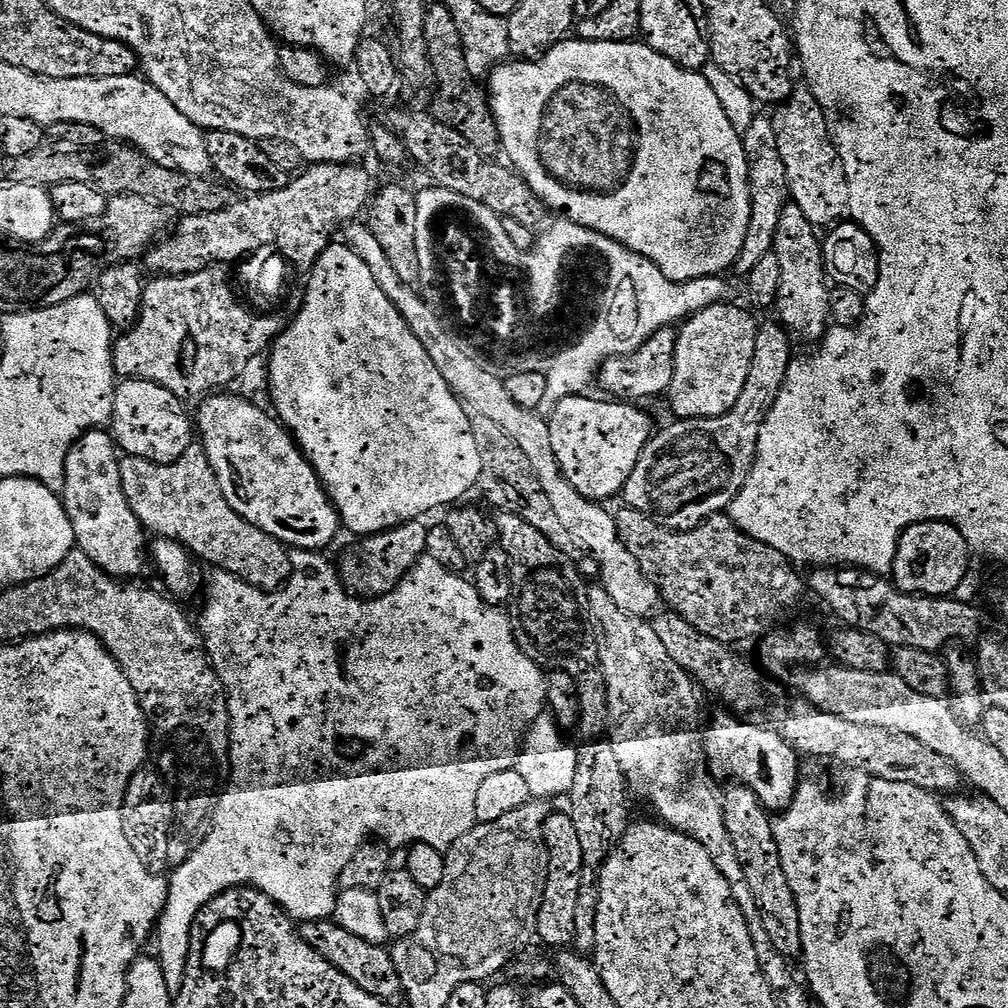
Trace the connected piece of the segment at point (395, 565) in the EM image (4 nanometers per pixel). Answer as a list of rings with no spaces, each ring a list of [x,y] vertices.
[[[409,520],[390,531],[359,539],[338,563],[338,575],[343,586],[361,598],[384,596],[399,584],[417,561],[425,555],[428,530],[420,520]]]

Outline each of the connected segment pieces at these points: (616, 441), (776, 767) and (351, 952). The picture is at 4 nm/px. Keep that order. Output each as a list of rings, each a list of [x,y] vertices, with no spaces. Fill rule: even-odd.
[[[588,394],[568,396],[553,407],[556,409],[548,420],[550,442],[556,461],[560,463],[560,471],[578,494],[595,502],[607,502],[611,496],[619,497],[623,493],[624,484],[630,478],[642,450],[654,435],[652,420],[640,409],[643,407],[632,402],[613,402],[608,398],[603,399],[591,400]]]
[[[735,715],[720,716],[705,732],[702,732],[702,752],[709,756],[708,764],[716,776],[729,776],[729,781],[744,784],[754,792],[760,803],[769,810],[783,810],[791,804],[796,797],[796,789],[801,783],[800,761],[801,757],[780,735],[779,731],[763,728],[760,724],[747,724],[748,720],[737,718]]]
[[[331,919],[310,920],[301,923],[298,931],[300,937],[315,952],[322,954],[322,958],[326,958],[326,962],[330,962],[330,966],[342,970],[342,974],[346,974],[346,978],[350,978],[358,986],[362,986],[362,990],[374,994],[380,1000],[389,1002],[395,1001],[395,996],[401,995],[398,970],[394,970],[392,954],[387,947],[380,947],[363,941],[362,938],[350,934],[348,930],[343,929]]]

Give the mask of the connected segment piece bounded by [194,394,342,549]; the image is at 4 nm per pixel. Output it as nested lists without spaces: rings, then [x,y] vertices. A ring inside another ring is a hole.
[[[228,394],[209,395],[201,403],[205,404],[194,412],[194,428],[229,508],[239,519],[258,526],[266,534],[293,549],[326,547],[335,538],[336,531],[341,531],[340,515],[324,491],[323,484],[316,477],[312,463],[304,457],[304,453],[293,440],[292,433],[275,415],[267,416],[258,405],[251,404],[240,396],[224,395]]]

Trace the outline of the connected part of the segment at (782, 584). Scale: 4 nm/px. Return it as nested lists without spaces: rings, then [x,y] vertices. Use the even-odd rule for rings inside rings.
[[[627,506],[621,507],[621,512],[615,513],[616,528],[620,535],[622,543],[628,547],[630,554],[637,559],[638,566],[641,567],[642,572],[656,585],[659,592],[659,599],[667,605],[671,611],[685,619],[695,630],[706,634],[709,638],[714,638],[722,644],[729,646],[736,646],[739,640],[752,640],[763,637],[765,634],[771,633],[777,627],[780,616],[784,616],[796,603],[800,600],[800,595],[806,592],[806,584],[800,576],[797,569],[794,567],[791,560],[787,560],[782,554],[778,554],[778,550],[774,550],[770,546],[766,546],[762,542],[758,542],[754,538],[750,538],[741,530],[738,525],[732,520],[731,515],[717,514],[705,520],[703,524],[698,525],[697,528],[691,528],[688,532],[671,532],[668,528],[663,528],[658,522],[654,522],[645,512],[640,512],[636,508],[629,508]]]

